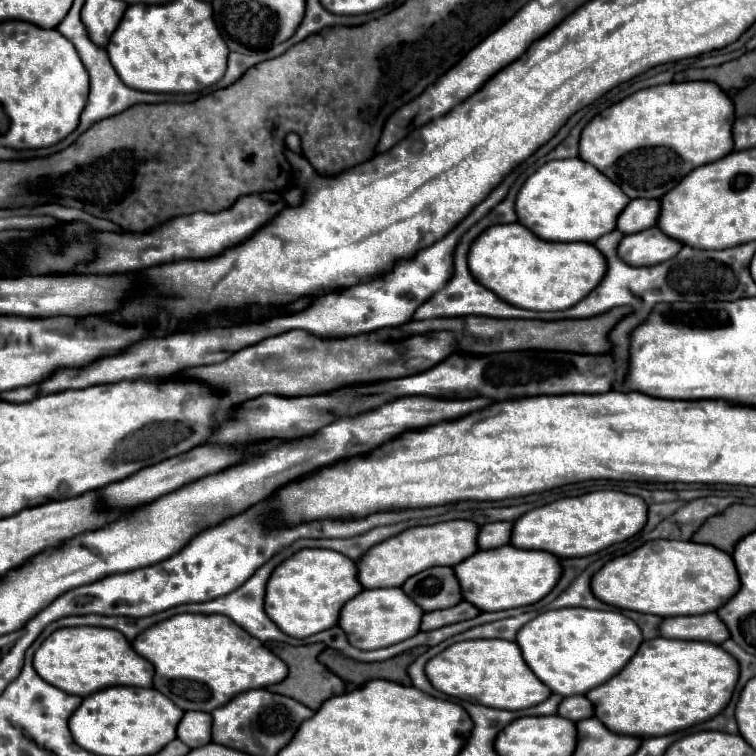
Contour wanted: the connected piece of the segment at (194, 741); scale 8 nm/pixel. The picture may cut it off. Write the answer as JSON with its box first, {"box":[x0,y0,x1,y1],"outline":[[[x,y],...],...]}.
{"box":[178,712,212,748],"outline":[[[186,712],[178,724],[178,738],[188,748],[200,748],[212,742],[212,716],[208,712]]]}

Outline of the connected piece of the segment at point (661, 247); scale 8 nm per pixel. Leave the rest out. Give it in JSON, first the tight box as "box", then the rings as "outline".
{"box":[618,226,682,266],"outline":[[[658,226],[624,236],[618,246],[620,258],[632,266],[654,266],[668,258],[674,258],[680,252],[682,244],[660,232]]]}

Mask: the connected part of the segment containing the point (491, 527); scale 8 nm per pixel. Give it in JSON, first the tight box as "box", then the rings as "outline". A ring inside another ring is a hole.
{"box":[478,522,512,548],"outline":[[[492,522],[484,524],[478,534],[480,548],[500,548],[502,544],[510,544],[512,522]]]}

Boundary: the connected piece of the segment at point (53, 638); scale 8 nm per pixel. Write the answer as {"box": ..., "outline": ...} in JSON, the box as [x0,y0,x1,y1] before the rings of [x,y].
{"box":[34,626,154,698],"outline":[[[96,626],[60,628],[52,632],[34,654],[34,670],[48,684],[82,698],[108,686],[150,688],[154,678],[154,666],[134,652],[122,632]]]}

